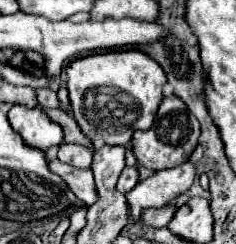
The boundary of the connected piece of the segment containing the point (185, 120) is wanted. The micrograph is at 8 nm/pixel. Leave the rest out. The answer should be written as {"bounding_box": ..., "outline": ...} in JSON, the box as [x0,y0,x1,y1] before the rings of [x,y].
{"bounding_box":[133,97,199,171],"outline":[[[165,97],[157,117],[147,131],[135,131],[133,135],[133,151],[137,157],[137,163],[143,167],[149,167],[153,171],[169,169],[179,163],[185,163],[189,155],[193,153],[199,137],[199,121],[187,111],[187,107],[177,97]]]}

